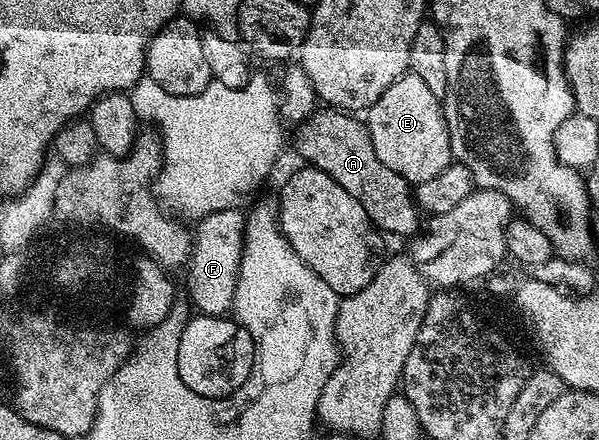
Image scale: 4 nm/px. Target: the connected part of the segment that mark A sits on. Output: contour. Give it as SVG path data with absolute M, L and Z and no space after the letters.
M318 109L297 124L295 131L298 132L294 135L294 147L302 161L328 173L348 197L362 206L379 232L407 237L419 234L420 212L413 200L411 184L400 177L400 173L392 173L392 169L376 157L376 149L372 149L370 134L361 118L345 111Z

